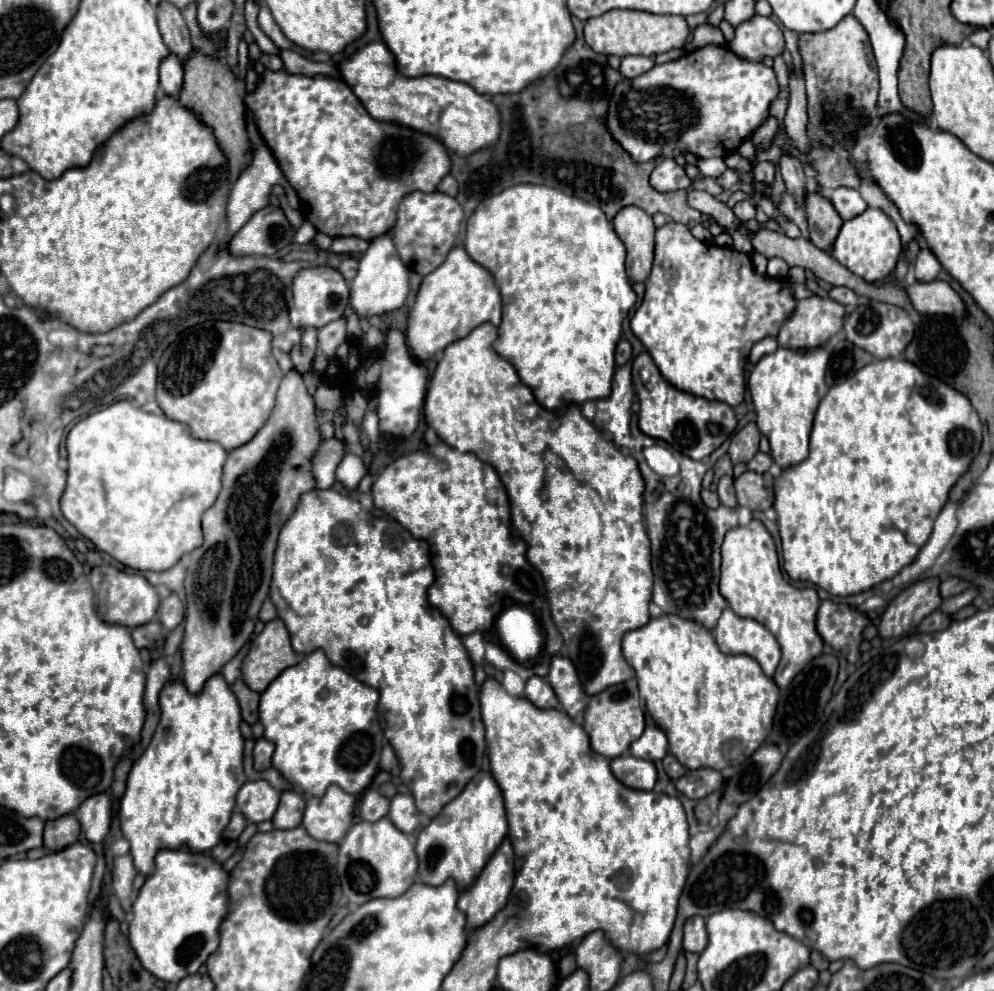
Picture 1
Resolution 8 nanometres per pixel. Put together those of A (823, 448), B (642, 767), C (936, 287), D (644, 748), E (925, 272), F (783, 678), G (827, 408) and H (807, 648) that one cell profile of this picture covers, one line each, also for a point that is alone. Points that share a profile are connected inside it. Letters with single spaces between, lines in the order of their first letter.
A G
B
C
D
E
F H

